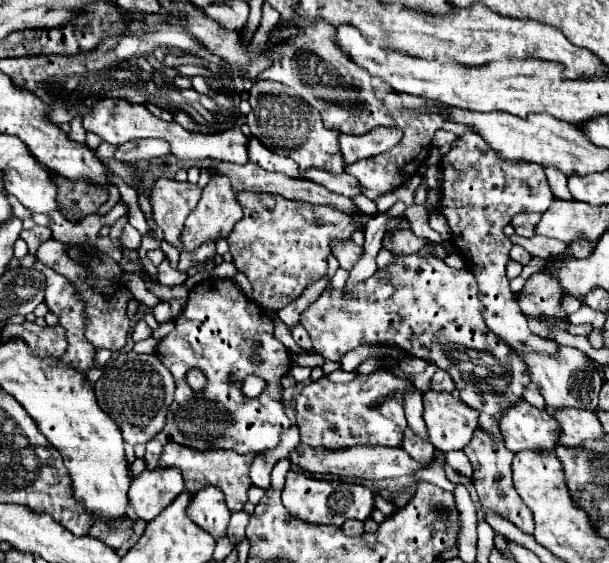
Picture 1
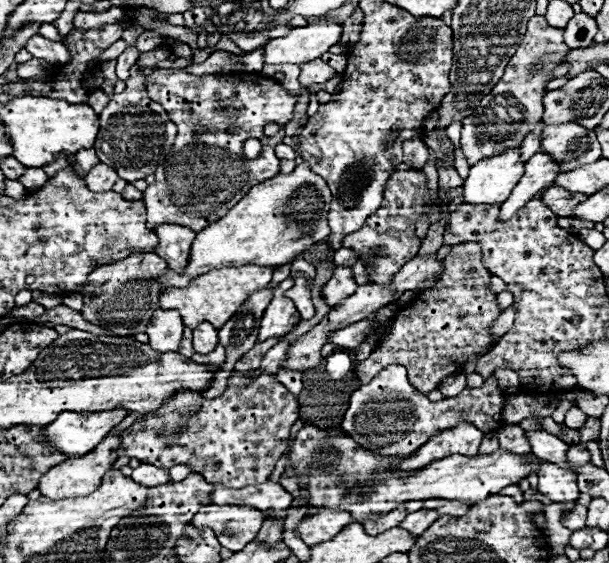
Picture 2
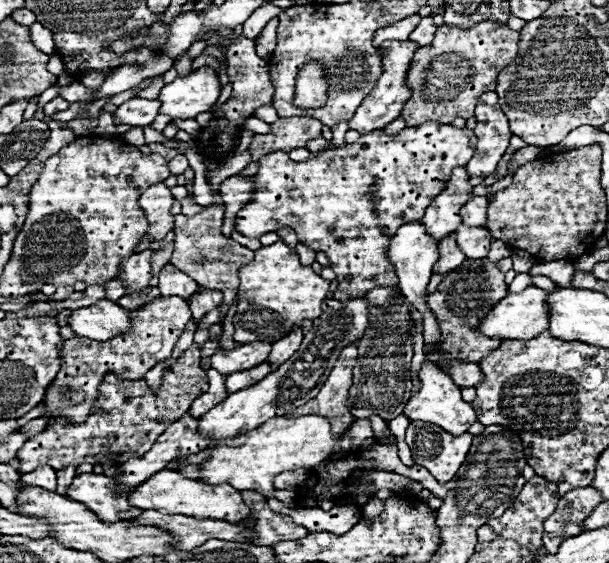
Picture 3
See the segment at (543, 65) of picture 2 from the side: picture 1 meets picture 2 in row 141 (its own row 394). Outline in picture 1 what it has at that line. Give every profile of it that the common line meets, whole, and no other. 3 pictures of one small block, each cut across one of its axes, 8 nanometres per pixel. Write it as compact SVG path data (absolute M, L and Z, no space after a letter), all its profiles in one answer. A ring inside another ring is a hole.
M418 254L398 256L388 270L378 270L372 278L360 282L350 296L344 296L344 290L328 286L322 296L302 312L300 324L308 330L314 350L334 362L340 362L346 352L360 344L390 344L448 370L462 400L480 412L474 438L464 448L474 468L472 482L478 490L480 504L496 510L522 532L534 532L532 512L512 482L510 466L514 454L504 446L502 432L498 432L498 416L520 402L526 384L532 380L522 358L486 328L476 280L470 270L450 268L440 258L422 260Z

